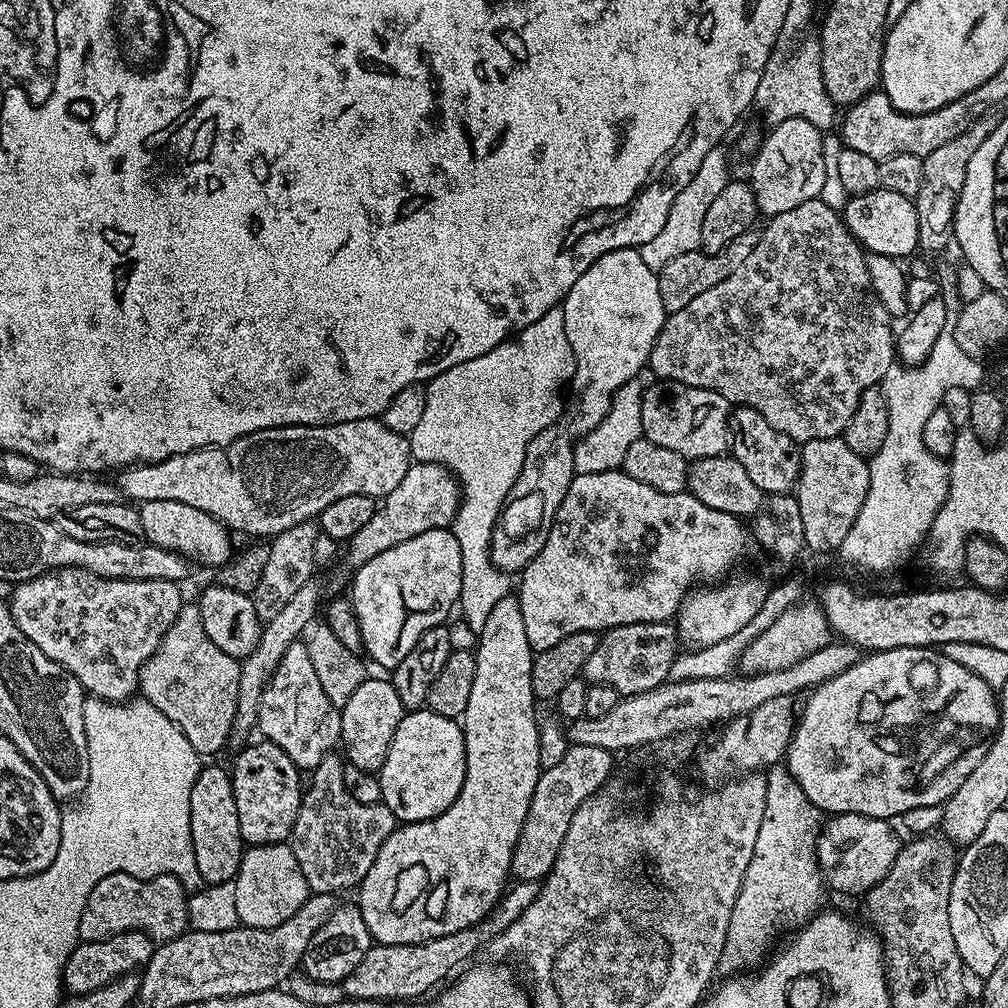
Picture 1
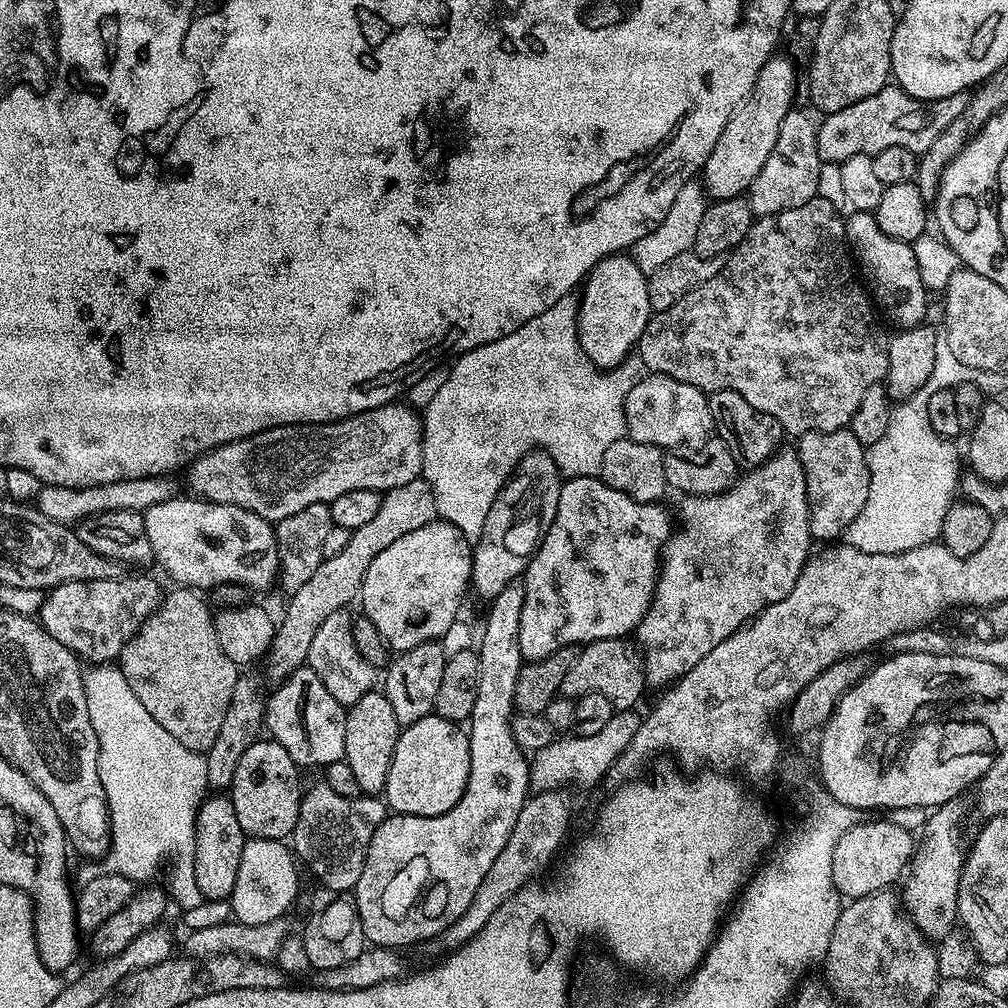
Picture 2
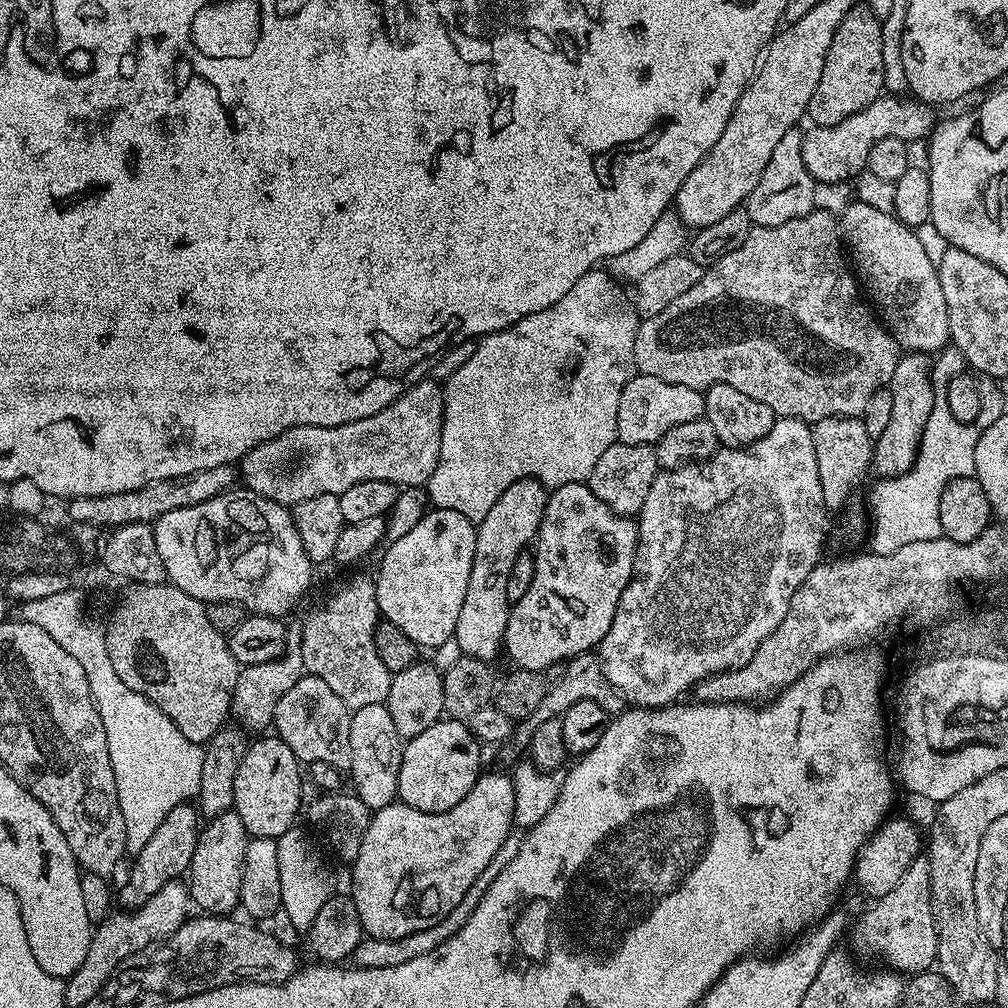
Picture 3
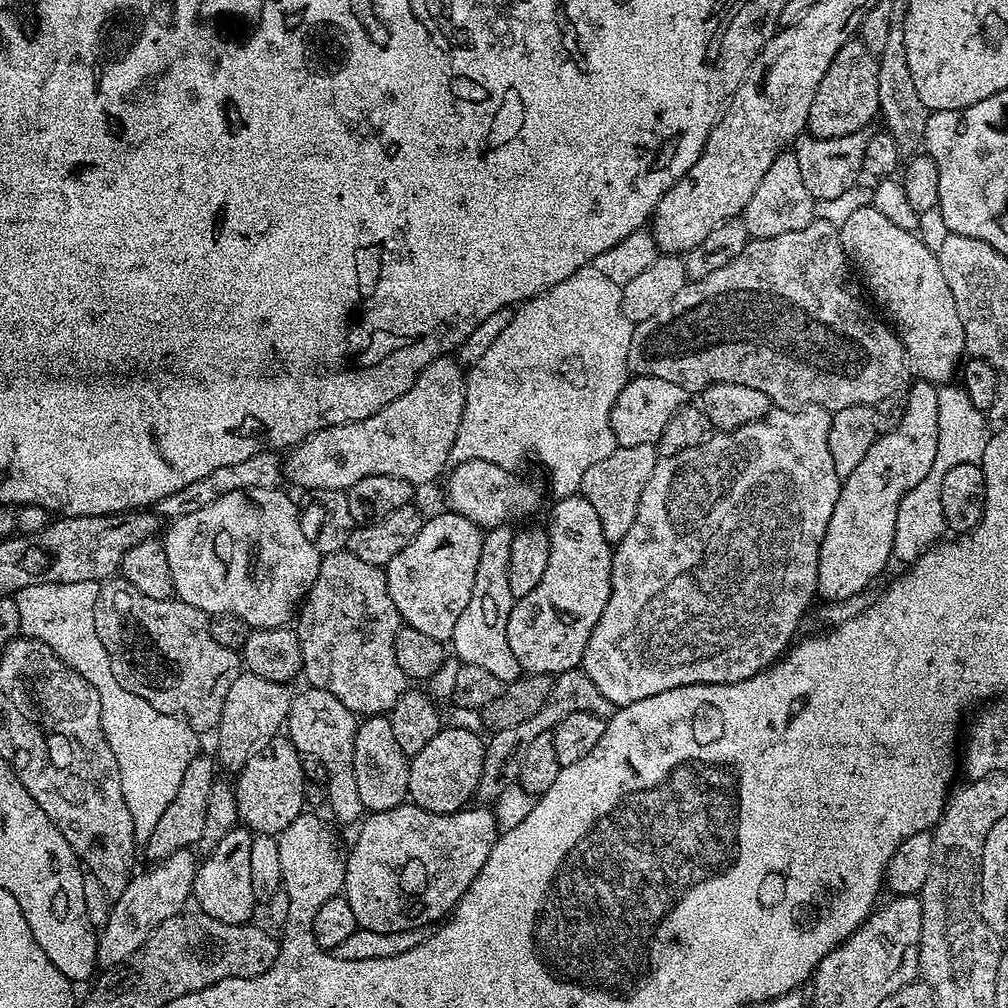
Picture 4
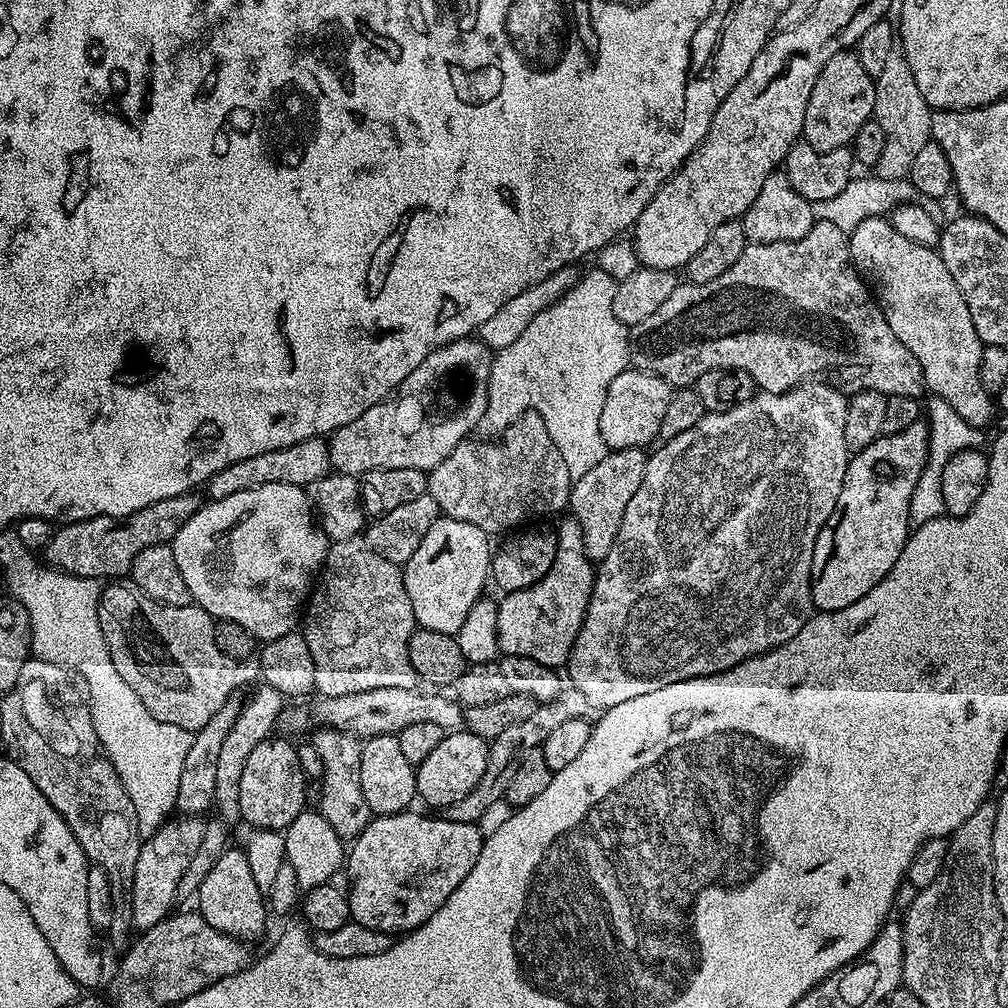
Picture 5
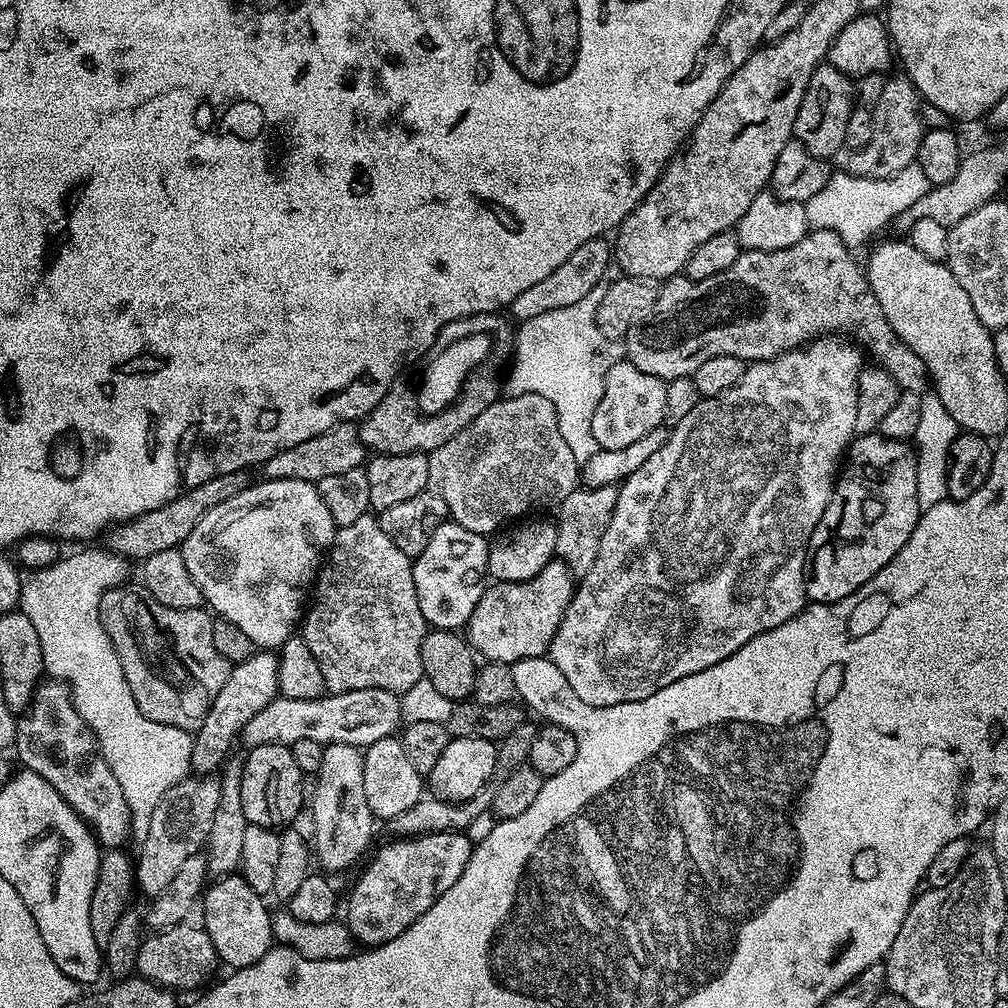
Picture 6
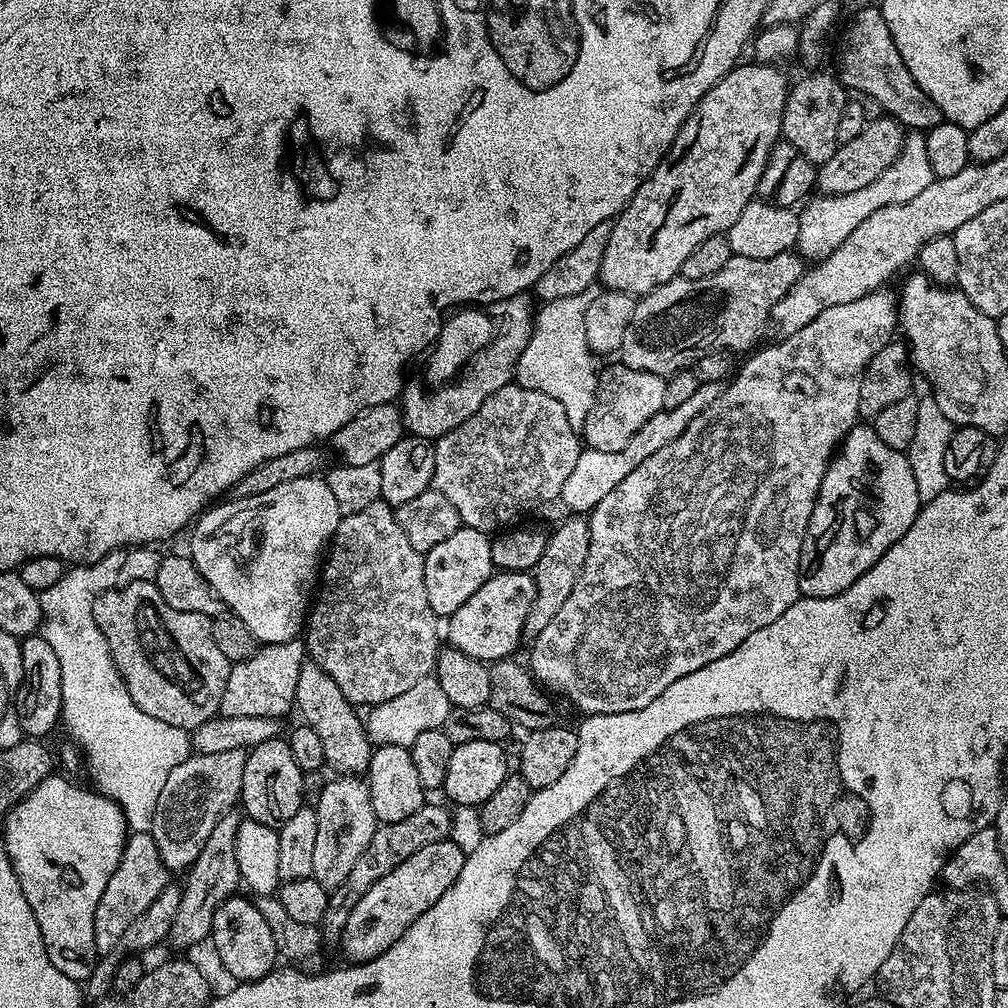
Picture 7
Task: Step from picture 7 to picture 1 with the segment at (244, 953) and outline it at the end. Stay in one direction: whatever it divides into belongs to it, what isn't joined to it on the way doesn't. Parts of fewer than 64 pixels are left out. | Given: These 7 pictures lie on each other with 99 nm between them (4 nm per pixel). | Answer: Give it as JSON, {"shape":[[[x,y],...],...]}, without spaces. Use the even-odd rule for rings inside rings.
{"shape":[[[212,764],[201,767],[198,778],[194,782],[194,790],[190,790],[190,834],[194,842],[194,862],[198,862],[198,874],[205,885],[227,884],[235,881],[240,863],[246,851],[242,838],[242,826],[238,826],[238,802],[234,802],[234,786],[227,767],[219,768]]]}

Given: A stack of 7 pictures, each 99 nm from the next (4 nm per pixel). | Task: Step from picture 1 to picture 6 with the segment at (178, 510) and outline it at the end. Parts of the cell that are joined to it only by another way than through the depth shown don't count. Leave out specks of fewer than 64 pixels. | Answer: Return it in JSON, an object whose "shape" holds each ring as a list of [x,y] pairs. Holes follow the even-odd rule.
{"shape":[[[267,478],[261,479],[261,481],[261,484],[253,483],[246,490],[234,494],[234,498],[222,502],[222,506],[214,506],[214,510],[210,510],[210,514],[206,514],[202,518],[202,522],[198,522],[198,526],[194,526],[194,530],[190,530],[190,534],[183,542],[182,551],[186,570],[190,570],[190,578],[194,578],[198,590],[204,596],[204,604],[217,617],[234,622],[234,626],[238,626],[238,630],[244,631],[250,637],[250,642],[256,644],[257,649],[278,650],[297,631],[298,625],[305,615],[310,589],[313,587],[328,549],[332,546],[332,540],[336,537],[337,526],[334,518],[330,518],[330,510],[326,510],[326,502],[322,502],[322,494],[316,489],[313,481],[270,480]]]}

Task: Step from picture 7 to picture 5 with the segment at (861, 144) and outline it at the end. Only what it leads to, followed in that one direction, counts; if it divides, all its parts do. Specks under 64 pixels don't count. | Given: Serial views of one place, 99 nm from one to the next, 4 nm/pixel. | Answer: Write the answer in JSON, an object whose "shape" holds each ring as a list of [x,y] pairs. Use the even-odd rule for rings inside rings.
{"shape":[[[899,41],[890,48],[882,73],[874,79],[876,86],[873,119],[876,119],[887,133],[886,147],[876,163],[874,174],[884,181],[903,180],[914,164],[915,156],[923,146],[931,143],[933,109],[922,96],[906,59],[905,48]]]}

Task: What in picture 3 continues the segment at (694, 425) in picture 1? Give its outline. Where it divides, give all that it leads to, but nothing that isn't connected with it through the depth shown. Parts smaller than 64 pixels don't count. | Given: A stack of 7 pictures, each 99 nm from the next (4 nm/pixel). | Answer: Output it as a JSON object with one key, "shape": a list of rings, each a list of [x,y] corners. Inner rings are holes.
{"shape":[[[633,375],[618,398],[616,438],[622,444],[655,445],[656,441],[682,422],[694,422],[704,415],[704,392],[690,386],[674,386],[662,378]]]}

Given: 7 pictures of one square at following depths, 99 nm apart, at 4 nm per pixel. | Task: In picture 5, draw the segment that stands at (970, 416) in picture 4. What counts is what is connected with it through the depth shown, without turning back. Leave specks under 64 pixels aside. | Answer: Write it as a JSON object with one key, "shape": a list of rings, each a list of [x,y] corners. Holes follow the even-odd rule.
{"shape":[[[929,395],[926,400],[926,423],[928,426],[928,461],[918,478],[918,486],[914,486],[914,494],[910,498],[909,521],[913,525],[925,524],[945,515],[942,498],[942,470],[946,470],[946,462],[967,448],[980,448],[983,445],[984,432],[966,422],[966,418],[950,406],[940,396]]]}

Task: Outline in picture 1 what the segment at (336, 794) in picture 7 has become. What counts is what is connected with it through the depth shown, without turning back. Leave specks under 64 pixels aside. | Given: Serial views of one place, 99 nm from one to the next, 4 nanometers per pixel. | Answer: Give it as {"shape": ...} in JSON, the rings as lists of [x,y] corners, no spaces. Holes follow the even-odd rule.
{"shape":[[[304,643],[292,644],[282,654],[278,670],[262,694],[258,732],[267,743],[277,744],[301,770],[316,768],[340,744],[340,708],[326,698]]]}

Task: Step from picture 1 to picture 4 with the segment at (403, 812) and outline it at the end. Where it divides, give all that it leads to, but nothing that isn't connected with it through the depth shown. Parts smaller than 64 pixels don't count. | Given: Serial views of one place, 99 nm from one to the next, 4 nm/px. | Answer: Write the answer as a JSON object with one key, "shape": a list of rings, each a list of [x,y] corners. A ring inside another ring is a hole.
{"shape":[[[441,727],[434,739],[416,756],[411,757],[408,769],[408,794],[411,803],[427,812],[448,814],[459,812],[475,797],[476,787],[484,773],[485,741],[470,730]]]}

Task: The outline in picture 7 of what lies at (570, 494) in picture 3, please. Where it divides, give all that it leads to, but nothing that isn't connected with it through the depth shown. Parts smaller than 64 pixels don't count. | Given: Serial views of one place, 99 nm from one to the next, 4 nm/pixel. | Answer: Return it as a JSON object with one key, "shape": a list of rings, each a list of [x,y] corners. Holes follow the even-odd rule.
{"shape":[[[497,571],[446,620],[449,645],[485,662],[507,660],[524,636],[524,623],[536,601],[536,583],[528,572]]]}

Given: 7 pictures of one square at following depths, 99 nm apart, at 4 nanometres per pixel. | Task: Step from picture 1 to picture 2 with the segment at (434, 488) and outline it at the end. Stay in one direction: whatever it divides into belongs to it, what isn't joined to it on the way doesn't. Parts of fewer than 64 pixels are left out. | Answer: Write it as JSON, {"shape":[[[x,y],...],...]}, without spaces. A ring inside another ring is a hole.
{"shape":[[[422,478],[406,482],[406,486],[398,486],[383,493],[382,506],[378,506],[378,514],[366,522],[366,526],[351,529],[352,537],[342,550],[333,556],[325,556],[322,566],[311,576],[303,586],[287,597],[288,609],[284,617],[279,617],[276,626],[276,636],[266,657],[268,664],[267,679],[272,682],[286,680],[299,668],[305,667],[310,654],[310,642],[314,642],[314,634],[318,634],[318,626],[330,618],[330,614],[349,607],[348,603],[355,601],[360,595],[360,587],[366,578],[366,570],[370,570],[370,562],[386,550],[402,534],[410,534],[414,530],[426,526],[431,520],[437,519],[434,504],[434,490]]]}

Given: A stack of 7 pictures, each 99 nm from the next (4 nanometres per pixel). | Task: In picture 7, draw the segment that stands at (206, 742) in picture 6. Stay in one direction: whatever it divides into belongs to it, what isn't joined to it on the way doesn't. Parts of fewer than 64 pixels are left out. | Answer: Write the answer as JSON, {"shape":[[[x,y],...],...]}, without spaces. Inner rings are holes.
{"shape":[[[299,639],[257,647],[256,653],[249,660],[232,664],[226,678],[226,690],[222,690],[219,715],[234,718],[284,718],[288,711],[293,711],[298,690],[298,674],[305,663],[306,648]]]}

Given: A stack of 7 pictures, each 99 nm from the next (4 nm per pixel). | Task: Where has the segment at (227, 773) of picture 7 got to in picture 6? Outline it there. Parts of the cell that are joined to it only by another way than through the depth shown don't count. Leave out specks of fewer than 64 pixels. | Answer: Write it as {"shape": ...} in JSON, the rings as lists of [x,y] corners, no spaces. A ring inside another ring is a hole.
{"shape":[[[189,778],[166,790],[162,802],[154,806],[150,830],[146,830],[146,838],[138,844],[140,857],[137,855],[134,860],[138,888],[145,892],[146,897],[156,897],[162,890],[166,890],[166,886],[170,886],[170,881],[174,879],[174,874],[178,874],[179,868],[185,864],[186,858],[207,845],[210,822],[214,822],[219,793],[219,779]]]}

